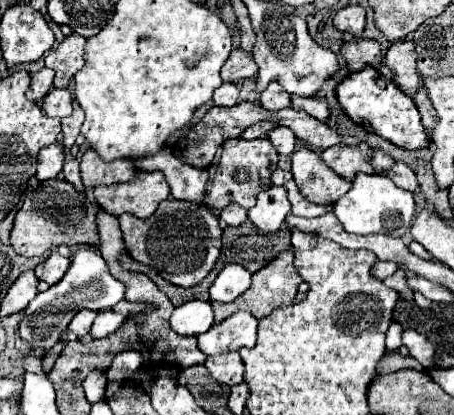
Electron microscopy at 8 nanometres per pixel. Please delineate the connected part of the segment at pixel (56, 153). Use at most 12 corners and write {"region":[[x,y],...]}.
{"region":[[59,142],[41,148],[37,178],[55,178],[65,162]]}

